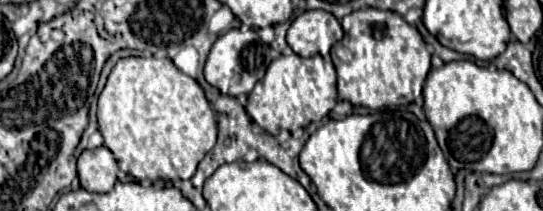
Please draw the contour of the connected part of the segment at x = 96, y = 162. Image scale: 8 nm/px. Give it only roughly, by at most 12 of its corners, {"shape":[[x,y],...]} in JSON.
{"shape":[[106,147],[78,157],[82,189],[112,191],[118,163]]}

